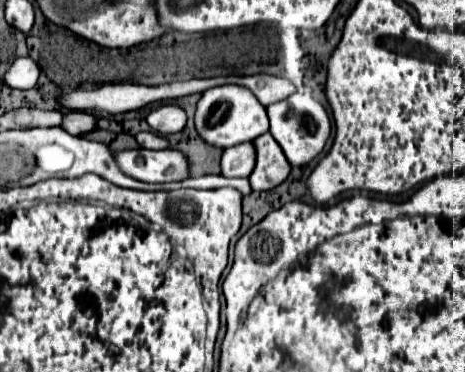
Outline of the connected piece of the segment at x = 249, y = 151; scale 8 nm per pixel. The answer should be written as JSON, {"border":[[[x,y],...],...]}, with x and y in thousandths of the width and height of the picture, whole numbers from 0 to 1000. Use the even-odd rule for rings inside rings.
{"border":[[[518,384],[480,406],[475,470],[484,476],[535,476],[548,449],[544,384]]]}

